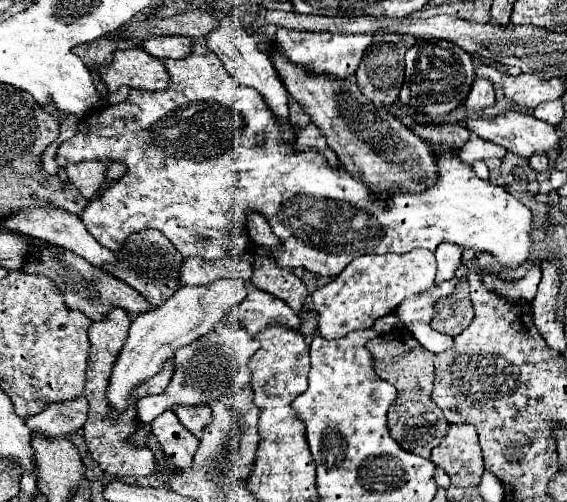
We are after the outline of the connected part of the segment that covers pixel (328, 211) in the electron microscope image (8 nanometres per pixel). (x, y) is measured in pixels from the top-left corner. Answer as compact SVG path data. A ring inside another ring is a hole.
M194 43L192 51L194 53L190 53L186 59L162 59L170 77L166 89L132 89L124 103L108 105L96 115L88 113L80 123L76 137L60 143L58 147L58 165L66 165L66 161L78 163L110 159L122 161L128 167L120 181L108 187L102 195L94 197L80 213L86 229L104 247L116 251L130 233L152 227L162 231L180 253L188 257L200 255L214 261L226 255L222 241L216 243L218 233L222 237L222 229L232 223L244 227L246 209L254 209L268 219L272 233L280 239L280 247L276 251L258 249L256 255L272 255L272 259L282 269L304 267L310 273L328 277L336 277L354 257L360 255L408 253L416 247L436 251L442 241L462 245L464 249L474 247L488 251L498 257L506 269L514 269L518 263L528 259L528 253L532 253L530 209L522 205L514 195L506 193L502 187L476 177L472 165L466 165L458 157L456 145L442 147L428 143L438 167L436 185L418 195L402 193L398 187L394 187L386 199L376 197L366 183L358 181L346 169L332 169L326 163L326 157L316 149L296 149L290 145L288 135L284 139L284 131L292 131L296 123L290 123L286 129L282 129L262 95L246 85L236 83L224 71L222 61L212 51L208 51L206 45ZM256 135L264 137L264 147L252 145ZM196 235L204 235L204 239L198 241Z

